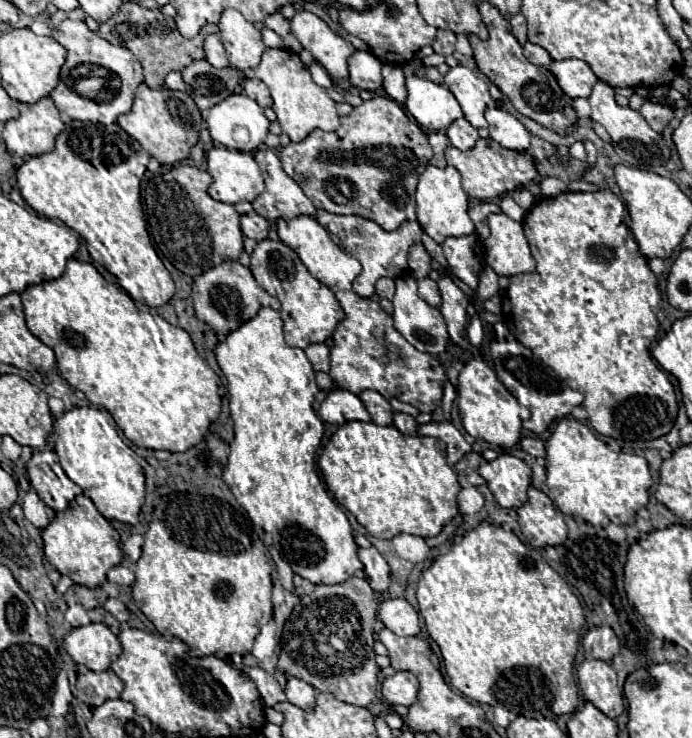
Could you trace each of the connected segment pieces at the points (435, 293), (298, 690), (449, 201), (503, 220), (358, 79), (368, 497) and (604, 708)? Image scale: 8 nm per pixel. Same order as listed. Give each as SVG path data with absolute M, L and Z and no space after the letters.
M421 279L421 281L417 281L417 287L419 287L419 293L421 293L421 297L429 303L429 305L433 305L433 307L439 307L439 303L441 303L441 295L439 295L439 289L437 289L437 283L433 281L433 279Z
M289 677L287 679L287 687L285 687L285 695L287 695L289 703L293 703L293 705L305 709L305 711L309 711L315 705L317 691L309 683L305 683L305 681L297 679L297 677Z
M427 165L423 175L419 177L415 197L417 197L417 221L435 243L443 243L447 237L471 235L475 231L475 225L467 215L469 201L465 191L461 189L461 175L455 167L449 165L445 169L439 169Z
M491 213L487 221L491 235L483 241L485 263L499 277L531 273L535 269L535 259L529 251L523 225L509 219L507 215L495 215L495 213Z
M355 51L349 59L349 81L359 87L367 89L371 93L379 91L383 87L383 75L381 75L381 61L367 51Z
M347 421L341 425L319 457L323 479L337 499L355 519L379 539L393 539L397 533L411 533L419 537L435 537L457 515L457 493L461 489L455 471L445 461L445 443L435 437L403 435L393 425L379 427L375 423Z
M585 659L577 667L577 679L583 697L601 713L615 719L625 711L623 693L617 687L617 673L609 663L599 659Z

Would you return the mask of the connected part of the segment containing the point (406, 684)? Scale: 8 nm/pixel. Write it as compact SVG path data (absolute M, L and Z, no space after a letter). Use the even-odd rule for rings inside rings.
M397 671L395 675L387 677L381 687L381 693L389 703L403 707L413 705L413 701L417 699L417 691L419 691L419 681L409 671Z

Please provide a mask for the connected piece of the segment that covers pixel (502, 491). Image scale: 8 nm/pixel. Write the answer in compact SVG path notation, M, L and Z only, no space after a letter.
M499 455L495 461L489 461L479 467L479 475L487 481L487 487L491 489L493 497L501 507L521 507L527 503L527 489L531 485L531 469L525 461L513 457L513 455Z

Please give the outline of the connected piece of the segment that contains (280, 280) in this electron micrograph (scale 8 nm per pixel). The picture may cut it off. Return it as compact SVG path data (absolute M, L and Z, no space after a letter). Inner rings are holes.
M265 239L257 243L251 255L251 273L257 283L281 301L281 319L285 323L285 341L291 347L305 349L311 343L323 343L335 331L337 323L345 317L341 305L327 285L317 281L301 263L297 253L281 241Z

